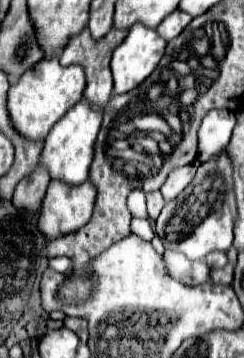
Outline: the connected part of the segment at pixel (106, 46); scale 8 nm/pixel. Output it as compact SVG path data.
M88 27L78 33L78 35L72 35L72 39L68 41L68 45L64 47L62 55L60 55L60 63L62 65L70 65L70 63L82 63L86 65L86 91L84 91L84 97L94 105L94 107L102 107L108 103L110 95L112 95L112 71L110 71L110 57L112 57L112 51L124 41L124 37L128 35L128 29L116 29L112 27L108 31L108 35L104 35L102 39L92 39Z

